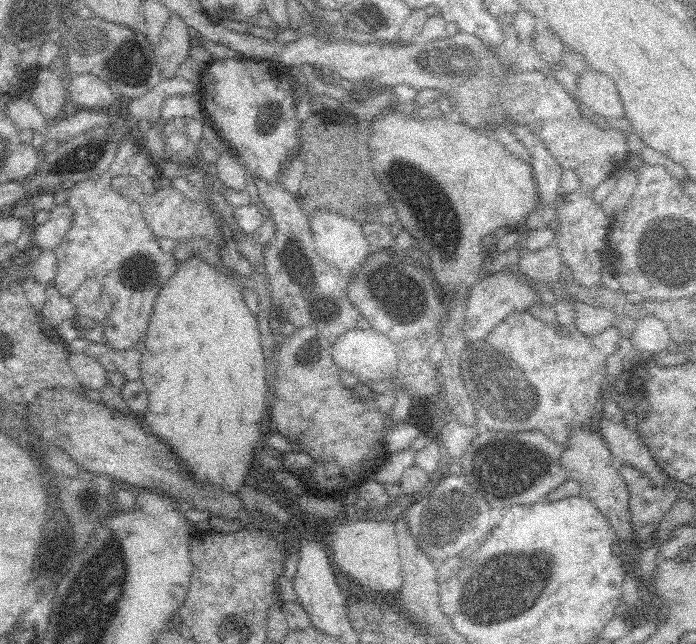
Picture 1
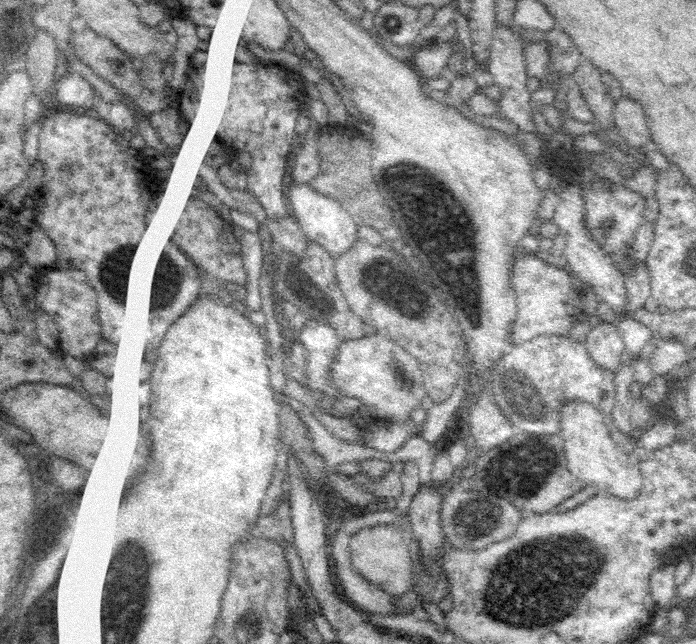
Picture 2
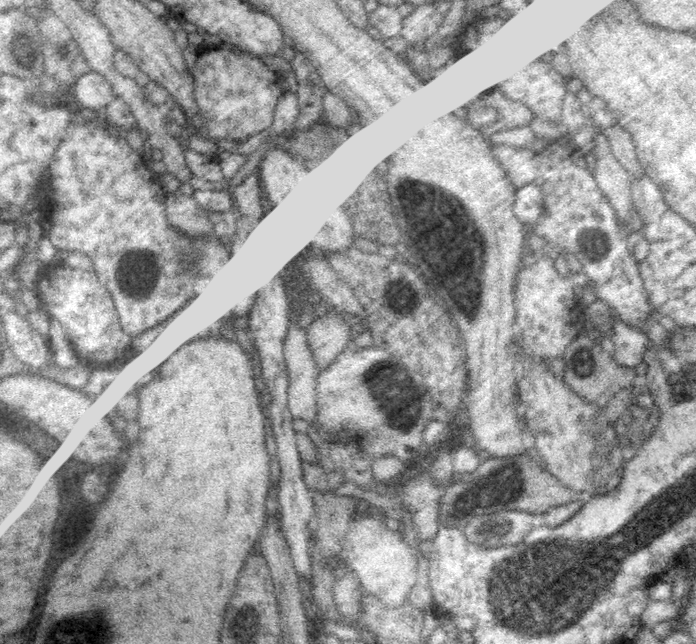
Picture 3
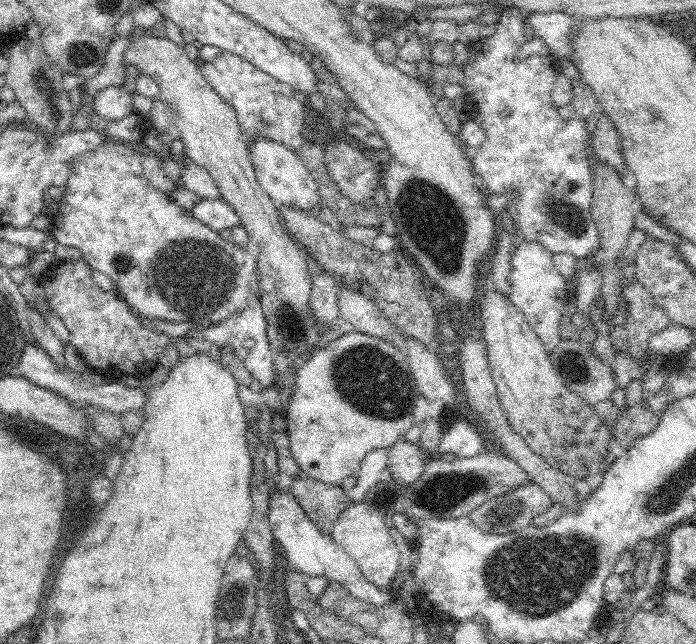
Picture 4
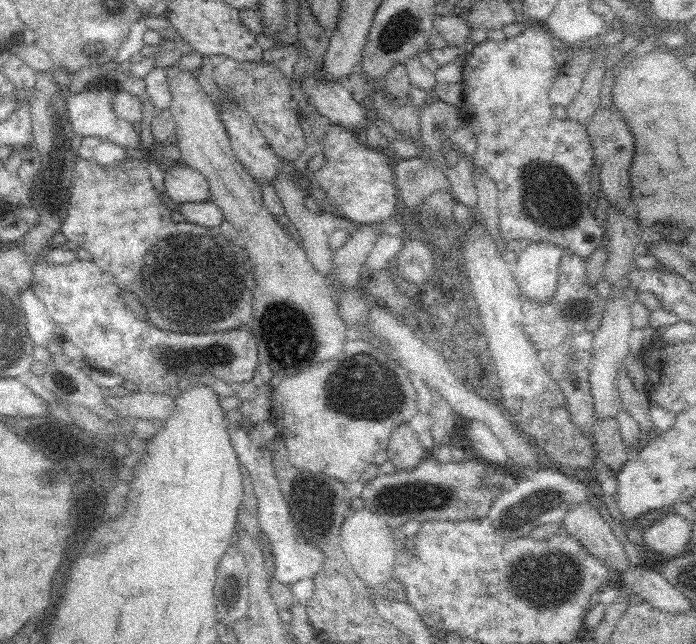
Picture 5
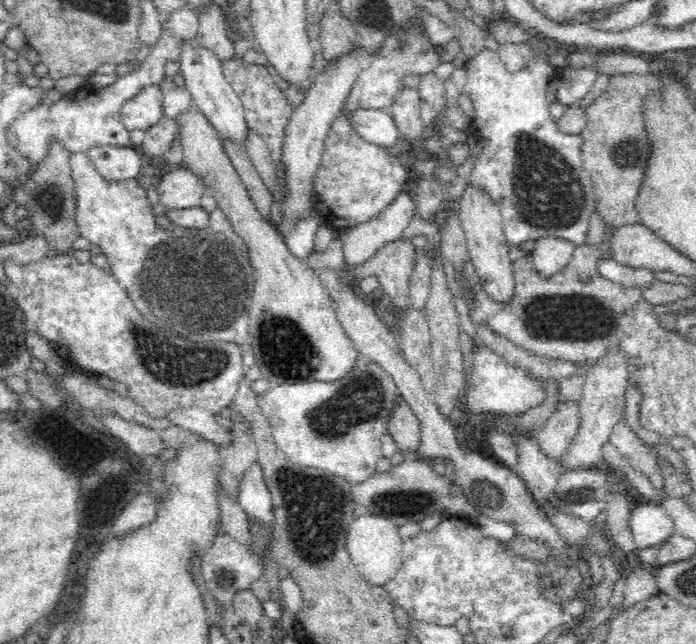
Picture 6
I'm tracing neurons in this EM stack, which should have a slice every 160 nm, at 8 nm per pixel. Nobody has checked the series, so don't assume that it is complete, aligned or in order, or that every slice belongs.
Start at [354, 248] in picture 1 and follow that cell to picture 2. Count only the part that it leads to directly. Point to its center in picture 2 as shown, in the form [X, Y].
[322, 220]

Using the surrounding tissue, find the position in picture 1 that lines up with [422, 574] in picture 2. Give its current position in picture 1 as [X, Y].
[410, 571]

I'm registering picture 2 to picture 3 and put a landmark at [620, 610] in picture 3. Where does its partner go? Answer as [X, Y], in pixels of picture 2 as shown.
[630, 600]

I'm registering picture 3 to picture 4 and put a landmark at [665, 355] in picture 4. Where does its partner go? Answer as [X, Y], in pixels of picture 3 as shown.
[672, 363]

